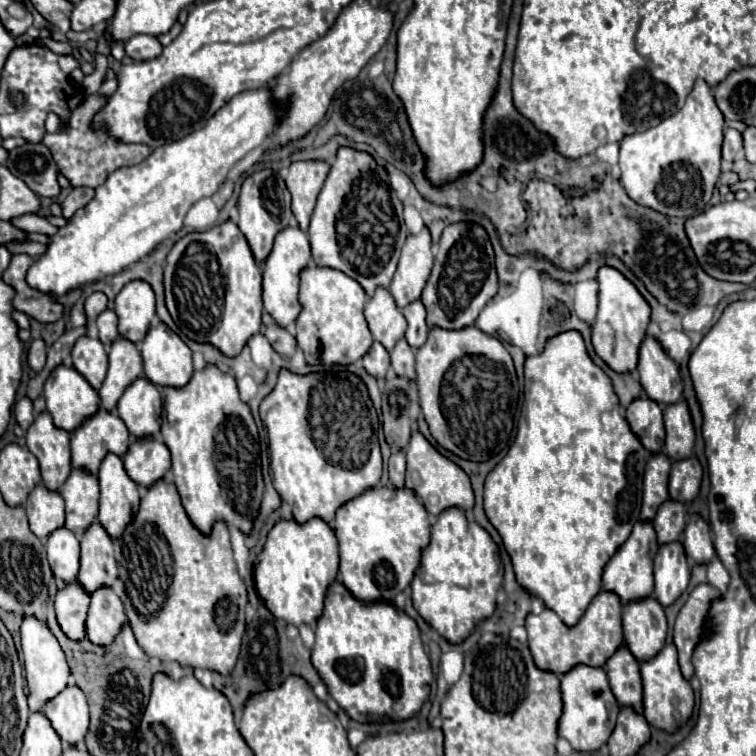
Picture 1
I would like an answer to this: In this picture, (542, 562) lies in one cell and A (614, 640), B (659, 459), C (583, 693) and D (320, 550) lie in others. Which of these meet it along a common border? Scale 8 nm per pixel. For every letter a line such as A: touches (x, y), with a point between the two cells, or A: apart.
A: touches (580, 616)
B: touches (641, 486)
C: apart
D: apart

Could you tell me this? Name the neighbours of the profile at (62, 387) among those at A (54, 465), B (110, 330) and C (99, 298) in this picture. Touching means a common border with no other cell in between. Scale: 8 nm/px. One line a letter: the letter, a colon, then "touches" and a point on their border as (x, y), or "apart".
A: touches (55, 423)
B: apart
C: apart

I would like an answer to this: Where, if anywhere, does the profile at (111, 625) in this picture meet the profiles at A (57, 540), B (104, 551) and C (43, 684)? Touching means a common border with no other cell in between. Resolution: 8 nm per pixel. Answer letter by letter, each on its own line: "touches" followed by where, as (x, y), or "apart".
A: apart
B: touches (101, 586)
C: apart

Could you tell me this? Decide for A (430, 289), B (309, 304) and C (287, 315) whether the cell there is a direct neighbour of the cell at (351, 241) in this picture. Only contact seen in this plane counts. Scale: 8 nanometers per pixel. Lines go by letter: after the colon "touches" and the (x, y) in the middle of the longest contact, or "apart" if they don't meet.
A: apart
B: touches (344, 273)
C: touches (309, 245)

